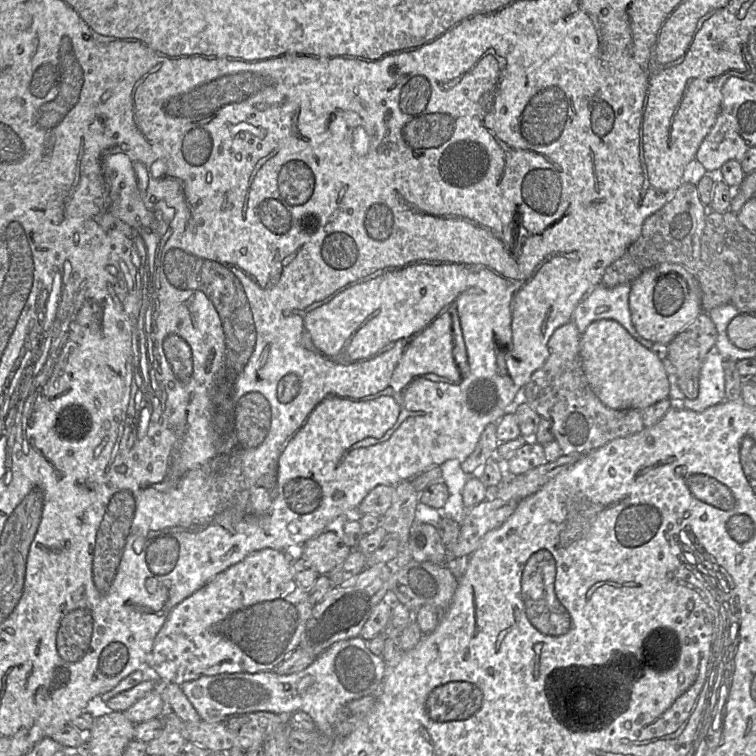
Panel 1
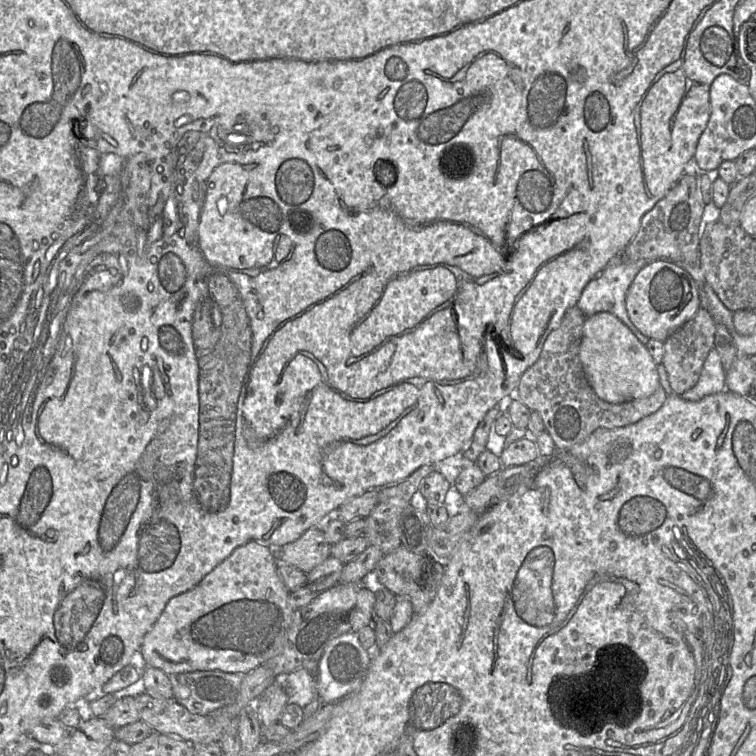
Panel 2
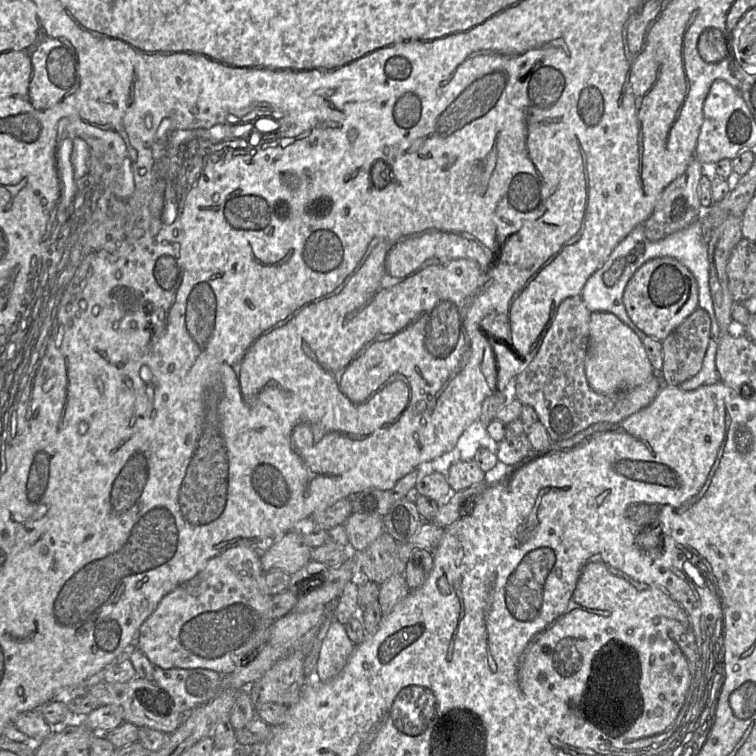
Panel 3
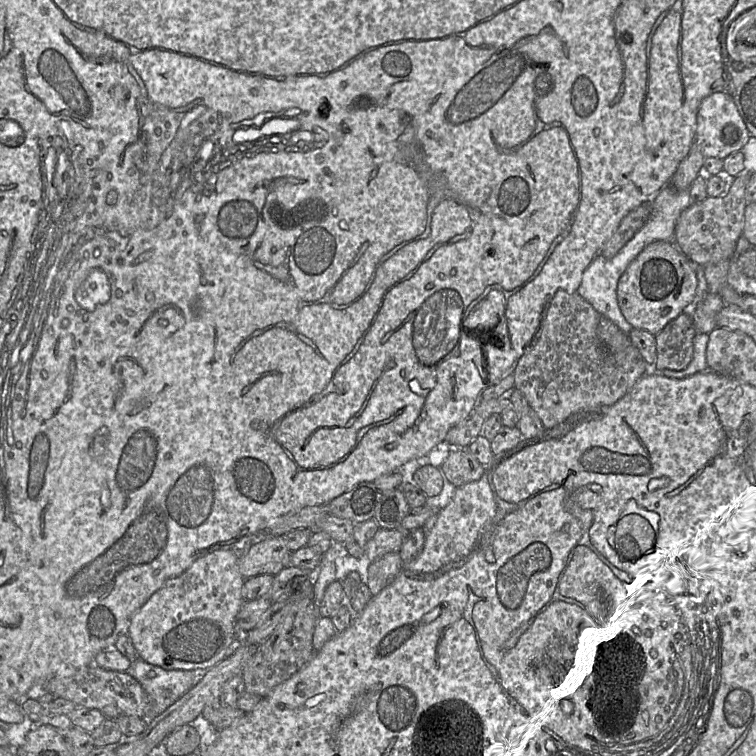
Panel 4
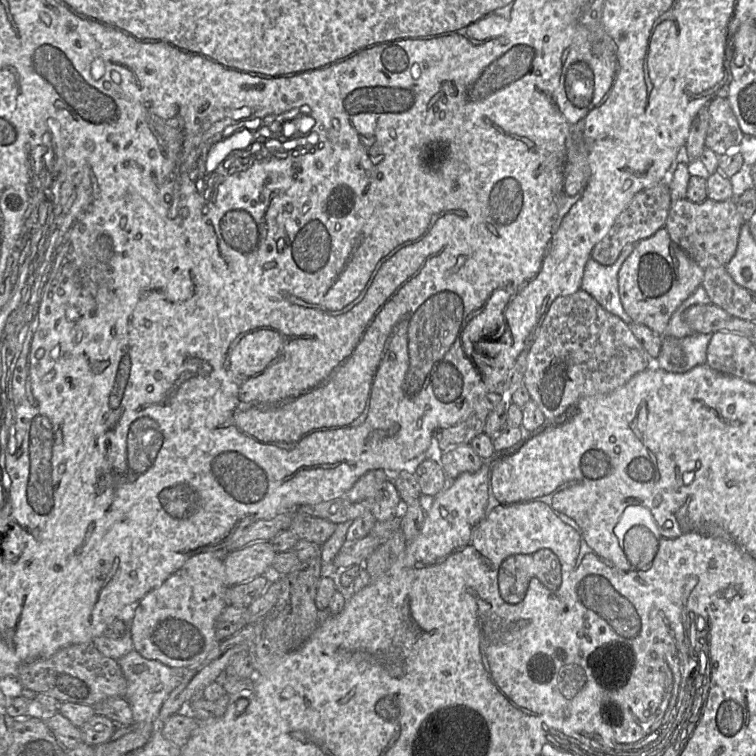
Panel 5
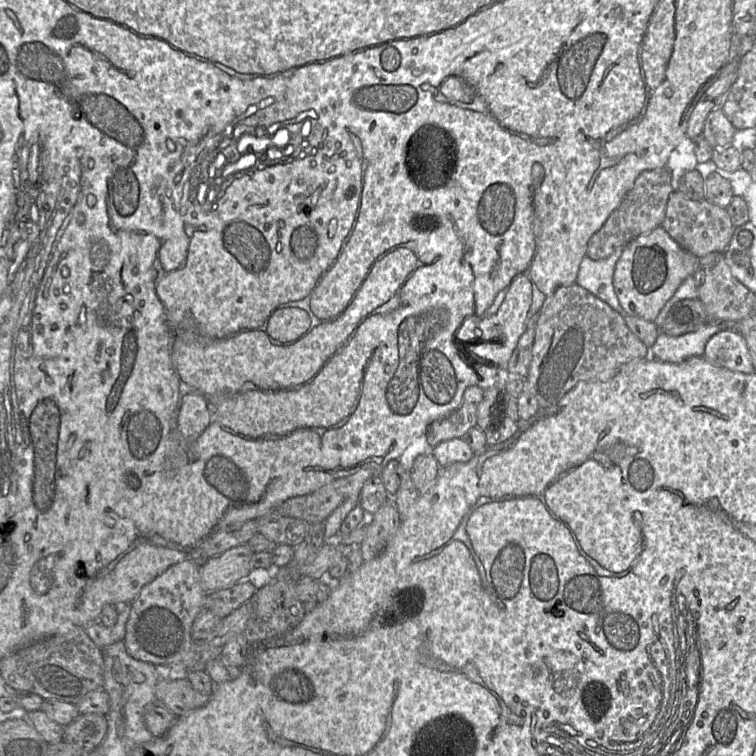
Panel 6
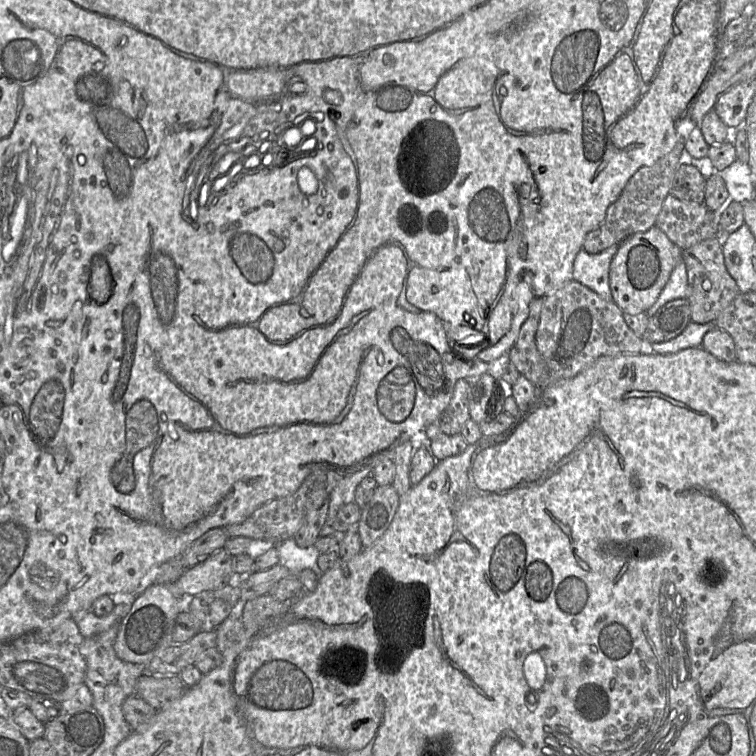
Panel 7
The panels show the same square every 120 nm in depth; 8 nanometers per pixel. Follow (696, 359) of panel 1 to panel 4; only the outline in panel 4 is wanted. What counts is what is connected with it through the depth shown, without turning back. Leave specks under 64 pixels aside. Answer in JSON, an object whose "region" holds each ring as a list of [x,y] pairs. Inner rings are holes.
{"region":[[[681,313],[666,325],[657,335],[657,360],[655,369],[684,371],[691,364],[694,355],[694,338],[697,335],[693,318]]]}

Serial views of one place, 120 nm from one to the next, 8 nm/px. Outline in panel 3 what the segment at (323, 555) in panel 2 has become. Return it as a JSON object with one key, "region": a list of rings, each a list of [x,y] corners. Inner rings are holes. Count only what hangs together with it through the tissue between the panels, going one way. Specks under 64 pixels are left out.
{"region":[[[291,530],[275,540],[273,545],[265,552],[260,553],[260,561],[265,572],[272,569],[283,570],[288,574],[296,573],[311,560],[311,547],[309,547],[300,531]]]}

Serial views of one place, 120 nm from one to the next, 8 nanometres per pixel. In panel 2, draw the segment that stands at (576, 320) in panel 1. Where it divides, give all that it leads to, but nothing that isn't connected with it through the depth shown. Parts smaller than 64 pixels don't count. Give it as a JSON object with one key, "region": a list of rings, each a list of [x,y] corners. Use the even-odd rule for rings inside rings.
{"region":[[[615,257],[586,285],[576,304],[586,317],[599,312],[614,314],[645,346],[649,338],[631,322],[626,309],[626,294],[635,276],[647,264],[647,261],[623,263]]]}

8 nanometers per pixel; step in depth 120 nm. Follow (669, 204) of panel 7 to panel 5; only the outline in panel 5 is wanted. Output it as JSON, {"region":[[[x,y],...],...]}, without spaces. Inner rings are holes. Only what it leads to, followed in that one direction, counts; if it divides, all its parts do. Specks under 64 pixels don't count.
{"region":[[[687,198],[671,202],[668,218],[665,223],[672,241],[681,247],[702,268],[726,266],[734,256],[741,226],[745,223],[737,210],[735,199],[714,201],[705,199],[702,203],[694,203]]]}

